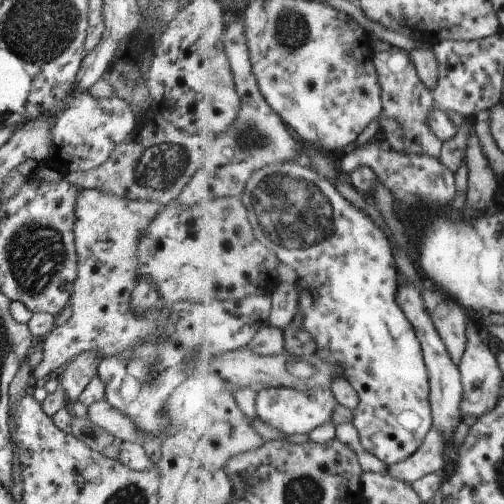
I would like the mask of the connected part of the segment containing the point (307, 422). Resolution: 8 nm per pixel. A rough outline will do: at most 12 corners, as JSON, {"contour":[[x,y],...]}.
{"contour":[[333,389],[290,394],[259,392],[266,424],[290,434],[311,434],[334,418]]}

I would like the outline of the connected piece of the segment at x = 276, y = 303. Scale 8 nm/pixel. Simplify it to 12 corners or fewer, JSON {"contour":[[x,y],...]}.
{"contour":[[297,283],[272,294],[270,326],[284,329],[299,305]]}

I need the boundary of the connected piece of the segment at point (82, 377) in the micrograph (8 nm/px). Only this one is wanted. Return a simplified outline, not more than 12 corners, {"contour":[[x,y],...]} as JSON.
{"contour":[[94,352],[68,362],[60,384],[68,404],[79,400],[98,374]]}

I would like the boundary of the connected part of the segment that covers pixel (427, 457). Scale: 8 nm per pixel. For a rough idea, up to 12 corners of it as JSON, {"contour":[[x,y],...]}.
{"contour":[[428,434],[425,445],[388,475],[413,484],[445,468],[446,434]]}

